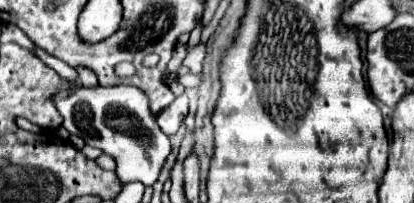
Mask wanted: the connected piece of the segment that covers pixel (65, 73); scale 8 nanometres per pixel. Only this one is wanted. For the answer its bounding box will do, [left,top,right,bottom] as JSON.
[35,48,79,82]

